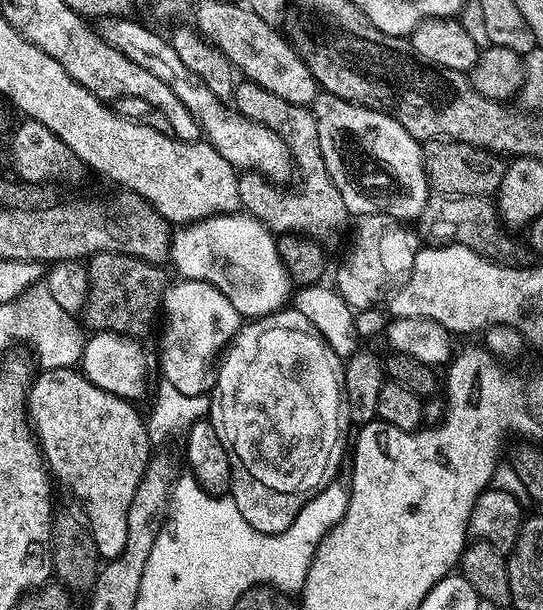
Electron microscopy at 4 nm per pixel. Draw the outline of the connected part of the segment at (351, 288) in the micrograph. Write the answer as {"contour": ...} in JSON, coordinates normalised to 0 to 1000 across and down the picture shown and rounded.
{"contour":[[[705,351],[659,354],[650,398],[621,441],[619,475],[630,490],[654,510],[680,507],[718,489],[733,470],[753,459],[762,425],[775,407],[770,384],[750,374],[740,361]]]}

